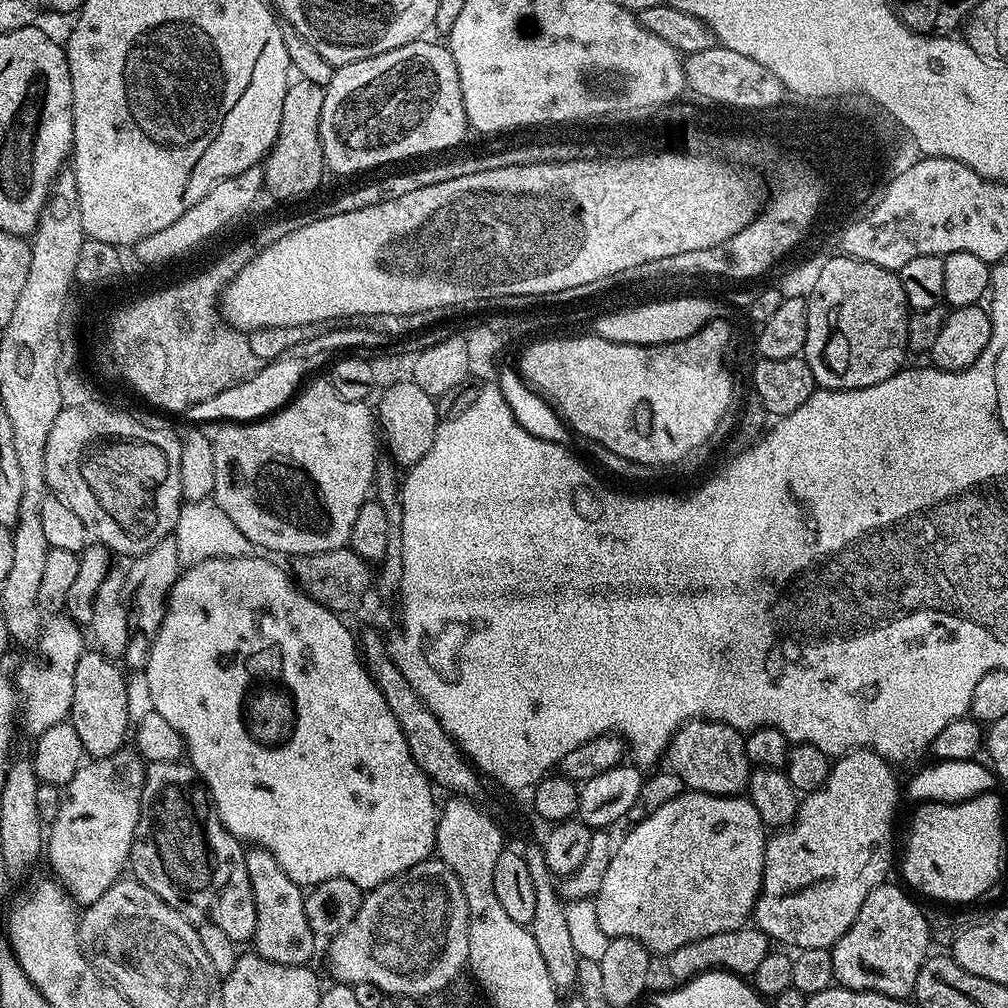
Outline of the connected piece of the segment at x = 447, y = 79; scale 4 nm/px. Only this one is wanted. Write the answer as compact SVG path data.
M428 38L398 46L398 50L386 50L386 54L378 54L374 58L341 64L333 71L324 89L320 137L329 173L352 176L355 172L364 172L379 164L392 164L395 160L440 152L443 148L462 143L464 135L469 135L469 132L466 110L462 106L458 66L454 66L454 58L443 43L431 44Z

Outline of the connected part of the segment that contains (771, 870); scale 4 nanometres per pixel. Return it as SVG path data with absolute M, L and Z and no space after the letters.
M857 748L851 752L845 752L829 767L824 785L807 793L797 803L796 815L792 817L792 821L779 830L773 831L776 832L773 836L771 833L767 837L764 846L764 877L756 899L754 924L761 932L768 935L769 941L781 940L784 944L793 944L793 949L796 950L831 948L838 942L838 938L842 938L842 934L846 934L846 930L850 930L850 926L858 918L858 910L862 910L862 902L866 902L866 894L870 894L870 890L874 890L889 879L888 867L892 864L892 823L896 820L896 807L900 804L900 798L902 800L902 788L900 784L896 785L896 776L892 773L892 768L891 763L885 762L871 748Z

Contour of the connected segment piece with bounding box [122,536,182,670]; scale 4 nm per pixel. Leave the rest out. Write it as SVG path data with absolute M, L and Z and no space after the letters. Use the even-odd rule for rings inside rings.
M175 537L158 542L142 556L135 557L125 569L125 600L128 603L128 645L122 657L123 663L136 670L142 670L148 661L150 646L162 626L167 598L172 585L180 576L182 565L178 558Z

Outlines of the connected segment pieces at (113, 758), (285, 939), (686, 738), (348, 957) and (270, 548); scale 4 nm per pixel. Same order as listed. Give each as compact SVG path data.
M125 746L109 756L97 756L80 765L78 774L63 785L58 818L54 818L46 828L46 858L52 867L51 875L72 898L73 904L87 906L98 902L110 886L125 875L129 867L128 855L134 842L134 830L140 817L142 786L146 771L145 761L135 747Z
M249 847L245 851L244 861L256 907L256 929L250 941L251 947L262 958L275 964L307 965L318 944L318 937L310 930L310 922L306 922L305 889L294 883L264 848Z
M687 720L680 725L668 744L666 764L674 774L678 774L678 778L682 778L685 789L715 796L741 795L754 771L753 765L748 762L740 729L717 720Z
M438 858L416 864L411 872L379 884L365 895L354 922L331 937L328 948L328 968L341 984L370 982L392 998L420 996L428 998L443 993L451 980L465 971L468 962L468 907L462 882Z
M327 379L316 380L313 384L305 383L287 404L279 411L268 415L263 419L253 420L249 423L228 422L223 425L220 433L215 433L212 445L214 446L214 486L216 491L214 499L222 510L226 510L226 518L246 534L246 538L257 549L268 552L281 552L285 558L293 556L309 556L310 554L322 554L333 552L339 548L349 547L348 539L354 530L354 518L358 518L358 510L370 499L370 493L374 488L376 479L376 440L378 444L378 420L367 407L363 400L347 400L342 398L334 390L334 386Z

